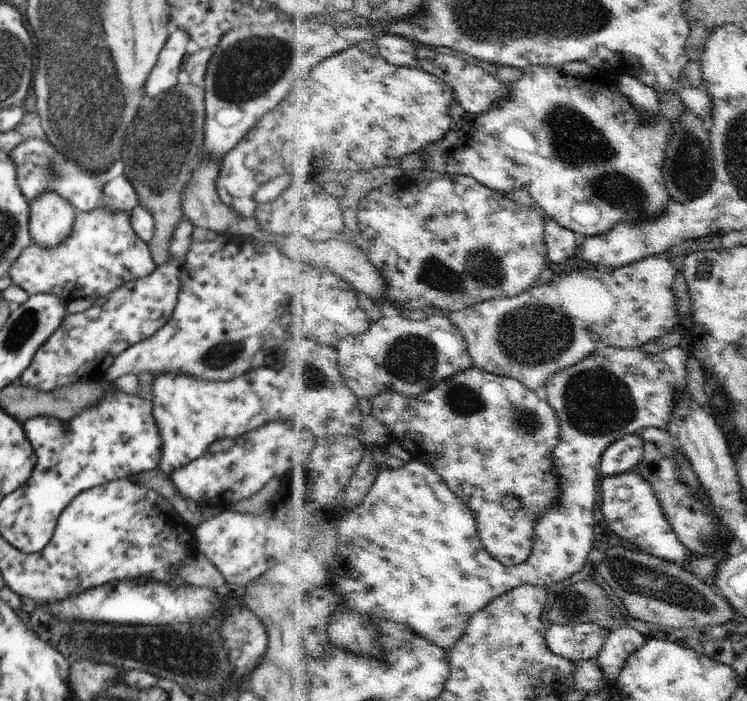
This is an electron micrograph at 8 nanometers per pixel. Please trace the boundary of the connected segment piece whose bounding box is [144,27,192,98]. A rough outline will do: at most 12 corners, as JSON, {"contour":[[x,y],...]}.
{"contour":[[171,27],[144,96],[156,98],[178,83],[192,49],[188,32]]}

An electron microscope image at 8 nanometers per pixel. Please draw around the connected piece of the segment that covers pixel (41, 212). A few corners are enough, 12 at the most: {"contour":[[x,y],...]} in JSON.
{"contour":[[56,192],[29,204],[29,232],[40,248],[72,234],[76,214]]}

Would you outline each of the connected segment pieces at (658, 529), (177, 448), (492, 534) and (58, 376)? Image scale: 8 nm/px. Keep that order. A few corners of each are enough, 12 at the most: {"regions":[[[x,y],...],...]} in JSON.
{"regions":[[[633,470],[602,479],[609,528],[650,555],[692,558],[656,490]],[[269,340],[230,382],[162,372],[164,474],[270,420],[360,437],[338,348]],[[473,367],[371,415],[528,563],[560,503],[559,413]],[[193,226],[168,264],[67,314],[19,383],[100,382],[168,323]]]}

